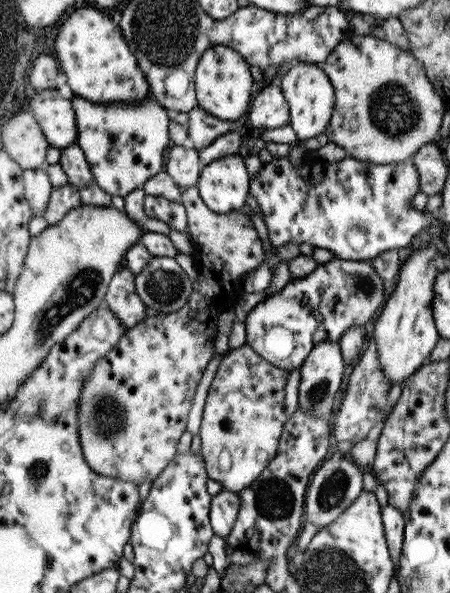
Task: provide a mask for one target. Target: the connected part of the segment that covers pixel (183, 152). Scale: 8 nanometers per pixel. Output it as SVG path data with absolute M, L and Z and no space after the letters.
M169 146L164 153L163 171L182 191L197 181L202 166L197 151L189 146Z

